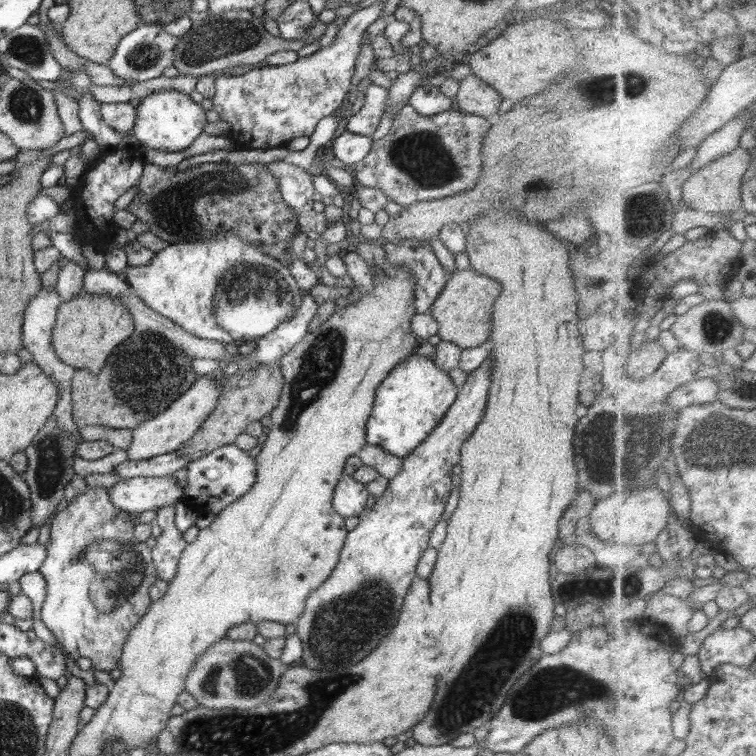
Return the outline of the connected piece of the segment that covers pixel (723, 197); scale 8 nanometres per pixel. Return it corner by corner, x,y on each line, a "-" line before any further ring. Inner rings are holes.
740,147
732,154
704,166
686,182
684,204
694,210
734,214
735,211
744,207
744,180
748,170
753,168
752,160
754,160
754,155
750,153
750,149

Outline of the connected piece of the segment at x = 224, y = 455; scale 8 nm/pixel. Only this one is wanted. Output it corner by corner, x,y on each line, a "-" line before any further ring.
235,443
220,446
211,454
190,461
185,469
188,472
188,477
186,477
188,483
180,501
190,508
205,506
214,515
218,515
226,506
245,495
256,482
257,468
254,458
249,452
238,449

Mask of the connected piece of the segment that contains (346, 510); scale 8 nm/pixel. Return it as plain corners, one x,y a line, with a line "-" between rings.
344,474
340,477
333,494
333,508
344,519
350,517
361,518
366,511
366,502
370,493
365,484
362,484
352,475

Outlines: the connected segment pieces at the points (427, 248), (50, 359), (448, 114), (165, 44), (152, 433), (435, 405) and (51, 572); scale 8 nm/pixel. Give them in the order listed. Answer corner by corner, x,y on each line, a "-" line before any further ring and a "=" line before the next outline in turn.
406,239
395,243
381,242
386,259
392,265
408,267
414,277
416,312
428,313
432,303
449,279
448,272
438,261
429,241
=
42,286
42,289
30,299
30,303
26,305
24,311
24,324
23,324
23,342
24,348
30,350
30,354
34,356
36,365
43,369
43,372
59,387
61,391
61,400
57,403
53,416
57,421
58,427
64,428
66,433
76,433
80,428
74,423
73,420
73,403
71,400
71,383
70,380
75,374
75,370
68,364
62,362
54,349
52,349
52,330
56,324
56,316
58,307
63,303
63,299
58,294
54,287
=
403,105
383,138
372,143
364,160
350,167
356,184
378,188
402,207
438,200
472,189
482,168
482,140
489,135
492,119
469,115
456,108
432,116
418,114
412,105
=
142,22
135,30
126,34
118,44
114,56
108,60
106,66
124,78
126,82
144,82
159,77
166,68
173,65
174,50
178,38
168,35
159,24
=
199,376
196,383
181,395
164,412
142,422
132,430
132,441
127,447
128,460
148,460
164,454
177,452
184,442
192,439
204,420
215,410
219,402
221,388
215,384
211,376
=
416,355
408,357
406,360
399,362
399,364
395,366
395,368
391,371
391,374
388,374
388,377
384,378
384,381
380,384
380,387
376,390
373,410
365,425
365,438
367,443
372,444
373,446
380,446
389,454
392,454
400,459
409,456
420,444
422,444
426,437
432,433
432,430
434,430
434,428
443,420
443,417
446,415
446,412
448,412
449,407
456,401
459,392
460,388
453,384
452,378
450,378
449,374
443,372
440,367
428,356
=
87,485
82,494
74,497
65,510
55,514
48,522
50,539
45,544
46,558
39,570
47,582
40,619
56,637
56,646
64,648
72,659
86,657
92,661
93,669
108,673
114,668
119,669
124,642
152,603
149,590
158,579
158,572
151,549
145,542
134,538
134,522
129,519
129,514
110,501
110,491
102,486

